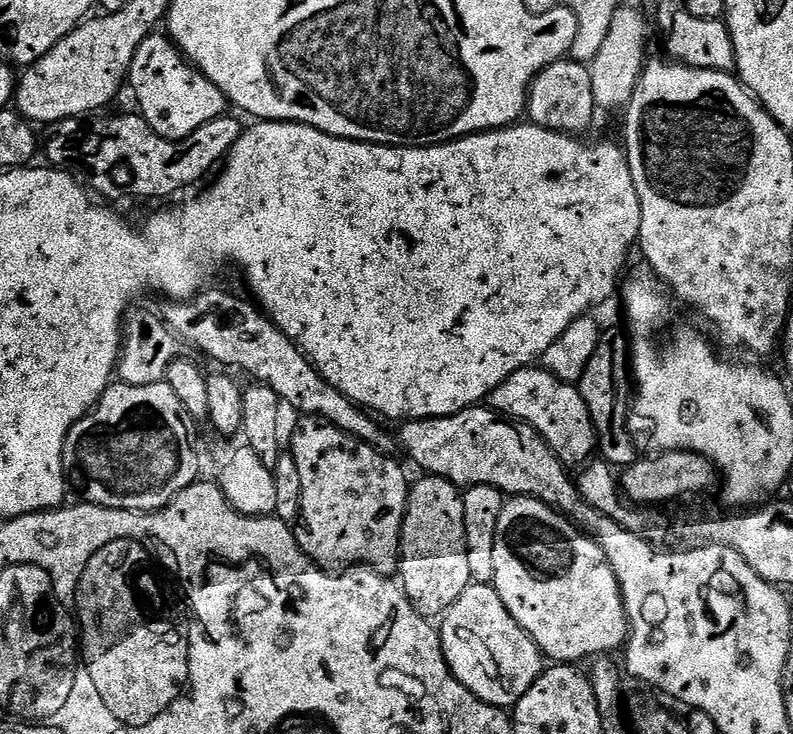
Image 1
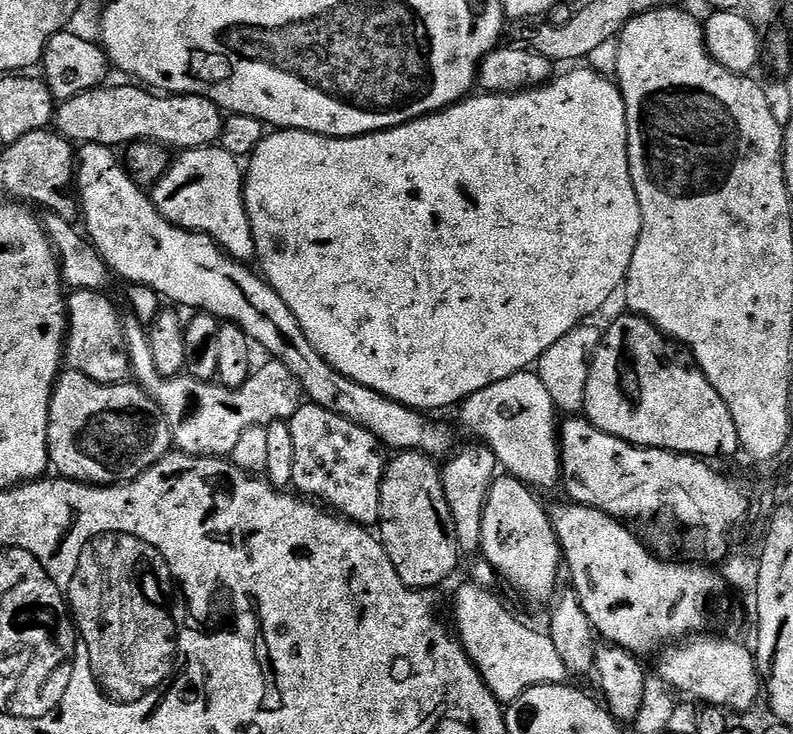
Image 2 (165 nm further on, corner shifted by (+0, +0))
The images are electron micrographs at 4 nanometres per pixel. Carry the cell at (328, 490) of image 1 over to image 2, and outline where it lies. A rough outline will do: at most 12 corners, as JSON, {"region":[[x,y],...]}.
{"region":[[311,402],[287,423],[291,487],[347,520],[380,519],[386,449]]}

